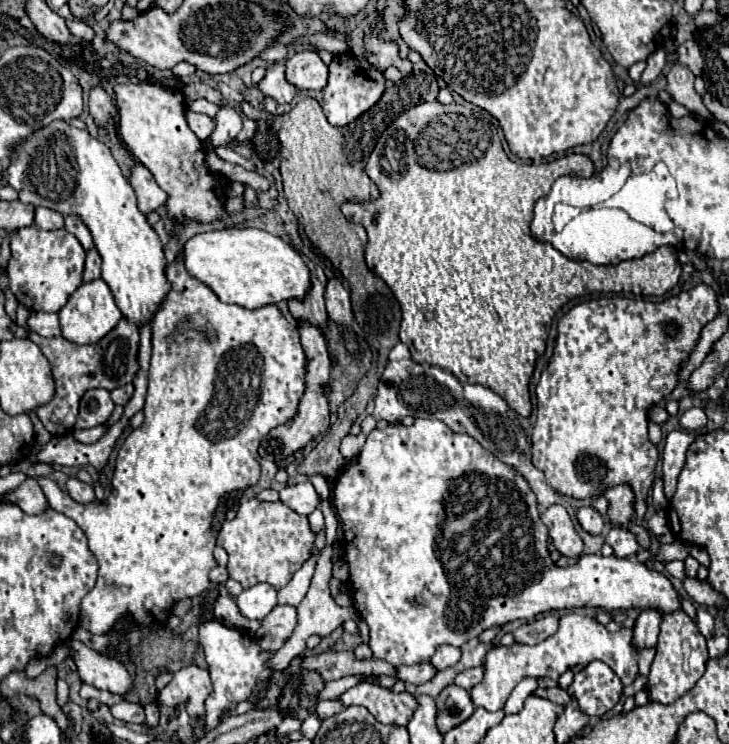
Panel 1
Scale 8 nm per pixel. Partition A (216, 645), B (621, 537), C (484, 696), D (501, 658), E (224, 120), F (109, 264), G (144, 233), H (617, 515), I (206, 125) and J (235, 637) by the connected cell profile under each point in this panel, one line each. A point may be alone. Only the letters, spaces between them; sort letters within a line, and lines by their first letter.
A J
B
C D
E
F G
H
I

